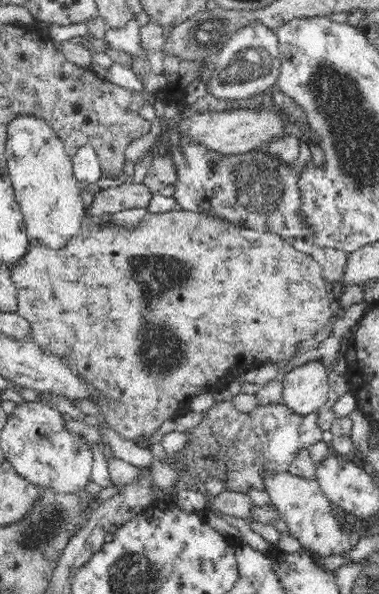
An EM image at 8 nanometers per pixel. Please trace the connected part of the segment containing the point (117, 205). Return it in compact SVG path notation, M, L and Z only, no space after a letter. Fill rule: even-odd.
M133 182L109 187L107 189L95 189L94 203L90 213L86 215L85 222L89 222L90 215L101 213L119 214L125 209L148 209L152 197L157 192L144 182Z

